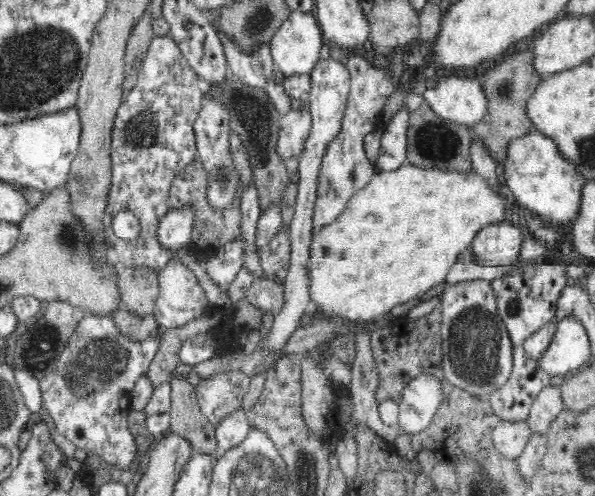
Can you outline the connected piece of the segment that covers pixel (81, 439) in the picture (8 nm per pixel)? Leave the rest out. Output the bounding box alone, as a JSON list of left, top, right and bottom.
[41,313,156,471]

